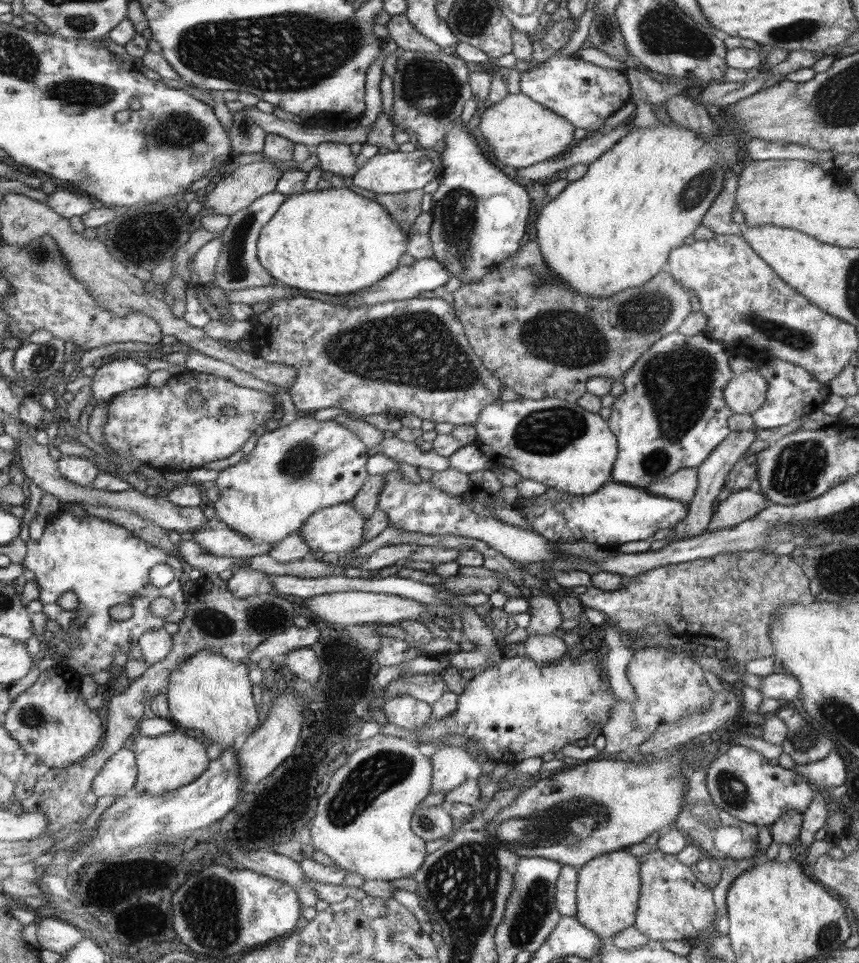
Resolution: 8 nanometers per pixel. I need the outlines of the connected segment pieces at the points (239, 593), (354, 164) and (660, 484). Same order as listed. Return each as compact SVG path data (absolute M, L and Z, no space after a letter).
M241 568L233 573L229 578L228 588L230 593L238 599L248 599L254 595L262 595L265 593L273 593L272 581L270 574L252 570L251 568Z
M321 142L314 152L319 158L321 170L345 177L356 175L362 161L360 157L354 156L350 144Z
M680 468L680 471L671 475L668 479L662 479L650 485L646 488L646 491L689 504L694 498L696 489L698 489L696 468Z

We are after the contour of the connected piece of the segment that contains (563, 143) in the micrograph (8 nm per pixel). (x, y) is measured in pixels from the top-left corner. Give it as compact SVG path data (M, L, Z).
M509 94L504 101L494 104L490 108L483 109L483 115L478 124L478 130L482 134L482 138L486 139L488 146L492 148L492 154L504 166L512 168L526 168L548 159L553 159L560 152L564 152L572 142L574 142L574 125L564 117L558 116L552 109L546 108L544 105L538 104L525 94Z

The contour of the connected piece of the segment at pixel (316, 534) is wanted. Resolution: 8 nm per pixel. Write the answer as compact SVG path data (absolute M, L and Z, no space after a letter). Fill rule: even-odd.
M348 500L342 504L336 504L334 507L322 508L310 516L308 522L300 528L299 535L311 550L323 553L336 552L344 555L354 548L362 546L361 540L364 539L368 519L362 513L358 513L358 509L354 509L353 502Z

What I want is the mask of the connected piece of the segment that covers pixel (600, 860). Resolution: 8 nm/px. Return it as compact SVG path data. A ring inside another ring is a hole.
M629 848L607 852L590 860L579 868L577 888L577 911L575 917L586 929L594 932L604 942L611 942L618 933L634 926L637 907L640 905L641 865L639 857L632 855Z

